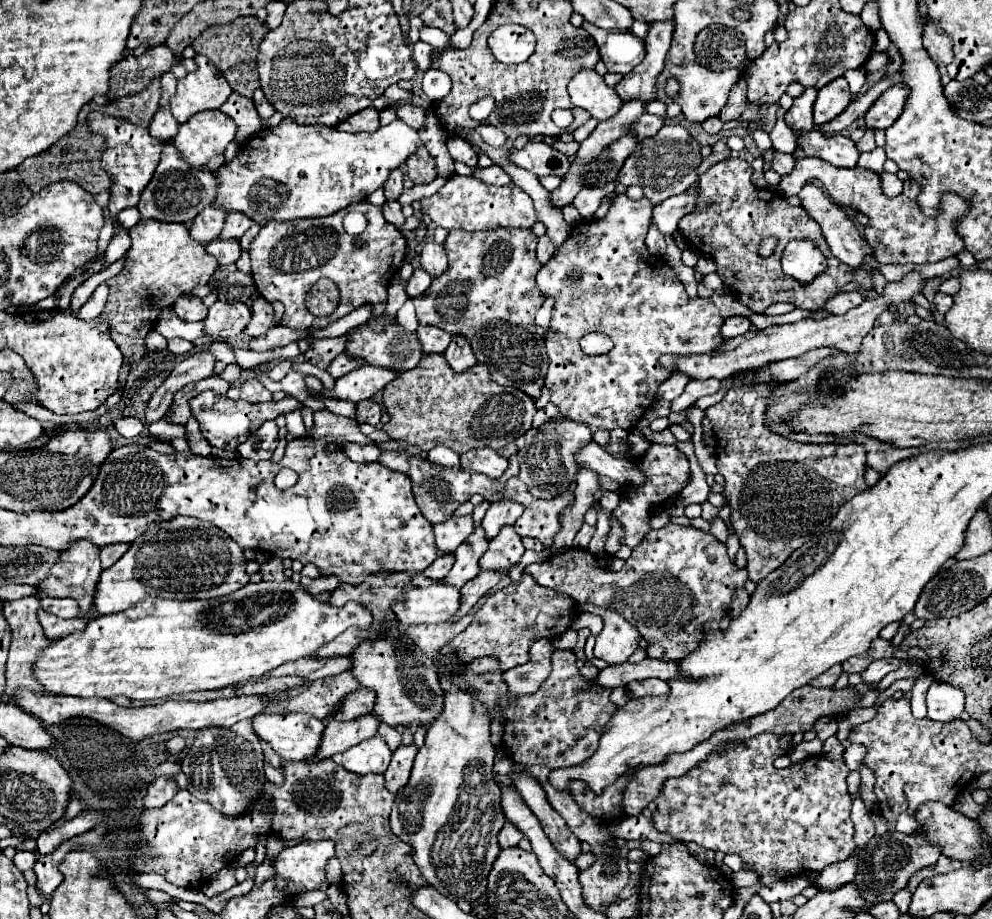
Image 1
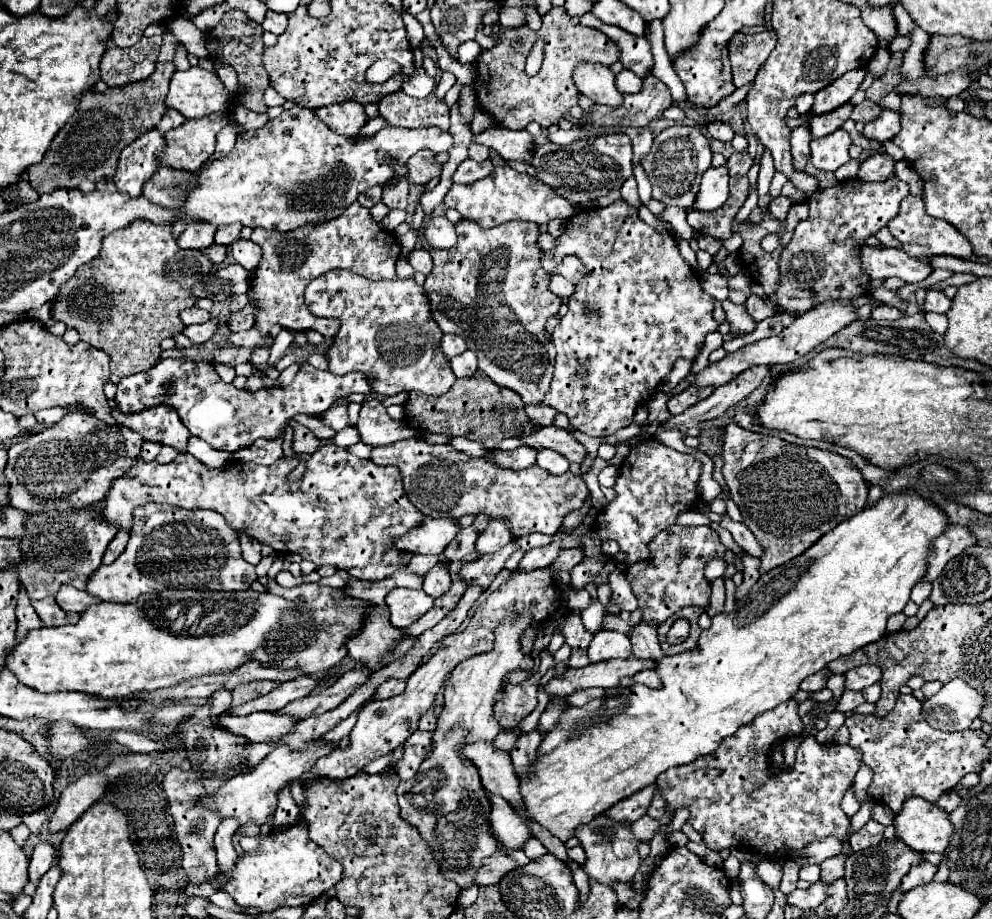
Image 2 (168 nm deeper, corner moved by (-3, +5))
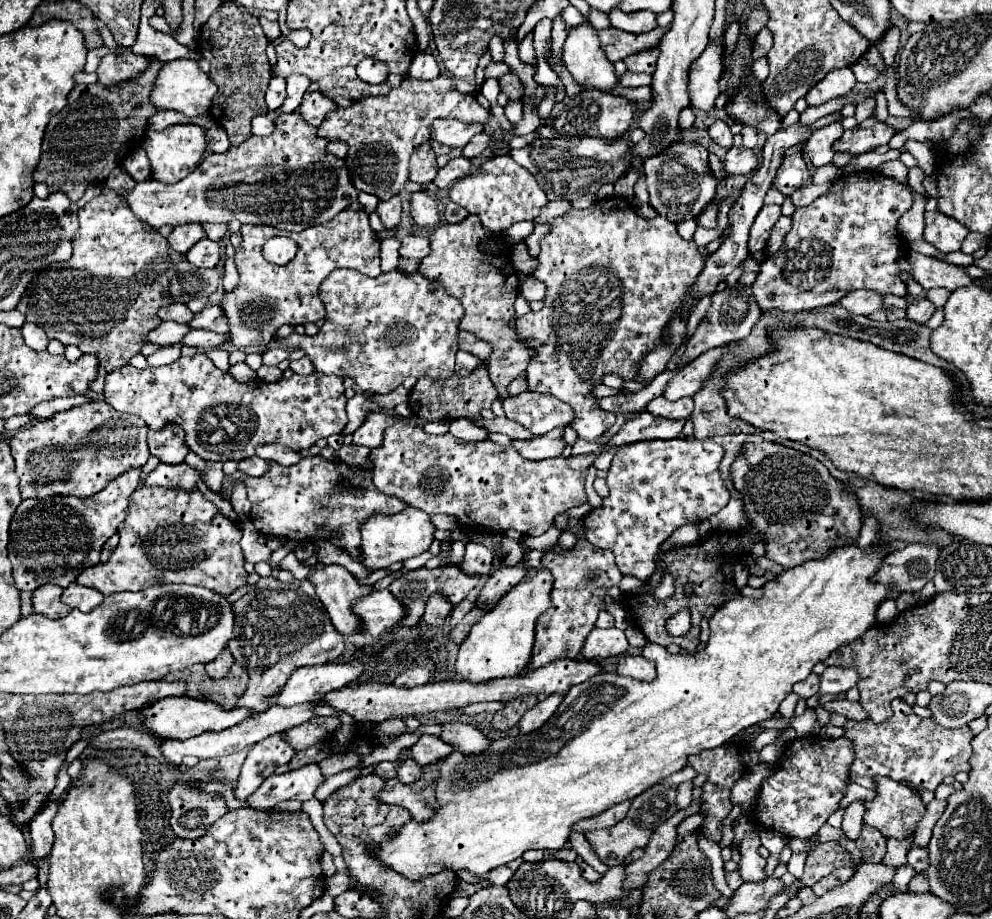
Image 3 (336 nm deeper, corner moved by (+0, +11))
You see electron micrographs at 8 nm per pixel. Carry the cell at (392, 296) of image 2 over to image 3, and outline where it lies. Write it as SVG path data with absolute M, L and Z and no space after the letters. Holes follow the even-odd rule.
M339 268L333 270L319 286L319 298L323 300L326 316L325 324L315 336L307 334L289 334L285 338L275 338L281 346L287 348L303 348L305 354L313 360L315 368L323 374L335 374L341 378L353 378L361 390L371 394L389 394L407 376L413 378L435 378L447 380L455 372L455 352L457 348L457 332L459 320L463 316L461 302L453 296L445 294L445 290L437 288L437 284L419 272L403 274L401 270L383 272L377 278L367 278L357 270Z

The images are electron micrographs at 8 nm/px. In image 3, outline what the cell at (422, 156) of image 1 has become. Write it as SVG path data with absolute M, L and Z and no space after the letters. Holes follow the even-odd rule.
M425 142L421 144L415 154L411 156L411 174L409 180L417 184L429 184L435 174L437 174L437 162L435 162L435 152L431 150L431 144Z

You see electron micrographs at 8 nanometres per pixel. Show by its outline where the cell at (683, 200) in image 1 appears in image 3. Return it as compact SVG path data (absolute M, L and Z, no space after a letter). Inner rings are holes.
M743 146L729 148L723 162L723 176L719 178L719 182L739 176L739 174L749 174L757 168L757 164L759 164L759 158L753 150L745 150Z

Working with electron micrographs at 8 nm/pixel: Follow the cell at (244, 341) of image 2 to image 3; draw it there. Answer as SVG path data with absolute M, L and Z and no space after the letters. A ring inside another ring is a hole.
M191 330L183 340L185 346L197 346L205 352L213 350L213 348L221 348L223 344L229 342L229 332L227 334L215 334L211 330Z

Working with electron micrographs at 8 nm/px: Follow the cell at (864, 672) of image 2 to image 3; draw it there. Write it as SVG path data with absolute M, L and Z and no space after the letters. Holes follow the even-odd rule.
M831 666L821 674L821 690L819 696L825 694L839 694L847 692L859 682L859 676L851 668L841 668L841 666Z

